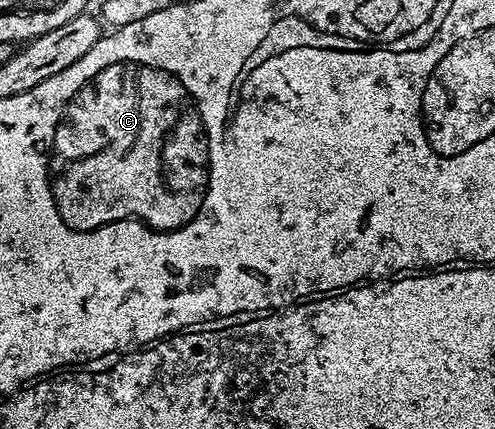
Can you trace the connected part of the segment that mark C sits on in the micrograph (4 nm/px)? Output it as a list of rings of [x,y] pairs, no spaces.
[[[115,63],[106,65],[102,73],[98,73],[64,107],[60,124],[56,127],[52,150],[50,152],[50,182],[52,196],[56,202],[58,213],[67,227],[76,231],[93,231],[95,227],[105,227],[108,223],[117,223],[119,219],[139,219],[153,231],[167,233],[192,227],[200,215],[204,215],[204,207],[208,207],[208,198],[212,195],[212,179],[214,178],[214,152],[212,151],[212,131],[208,127],[208,119],[204,119],[204,107],[200,107],[200,98],[182,85],[178,77],[169,75],[167,71],[142,65],[141,63]]]

